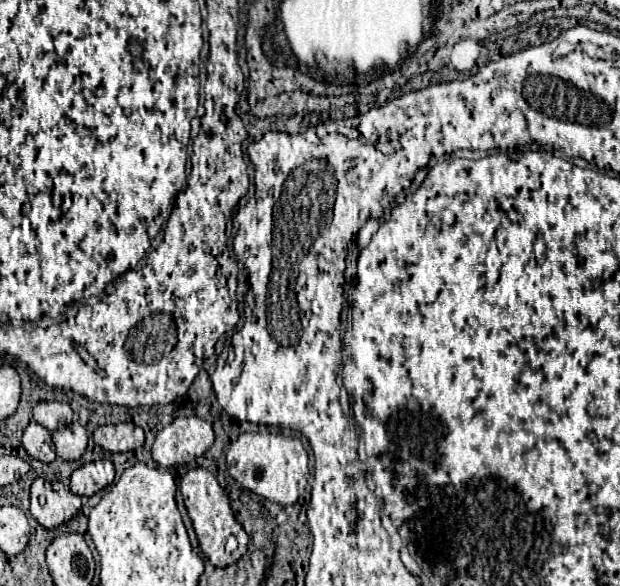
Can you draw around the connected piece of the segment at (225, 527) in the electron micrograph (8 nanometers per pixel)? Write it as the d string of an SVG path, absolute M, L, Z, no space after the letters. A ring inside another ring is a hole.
M196 467L190 469L182 481L180 481L180 491L188 509L188 515L194 523L194 531L196 537L200 541L200 549L204 551L204 555L208 557L208 561L214 567L228 567L232 563L236 563L244 553L246 553L246 545L248 545L248 535L242 529L242 525L236 521L234 511L230 507L230 499L226 495L226 491L220 487L218 479L204 467ZM234 535L238 539L238 549L236 553L226 553L226 537Z

